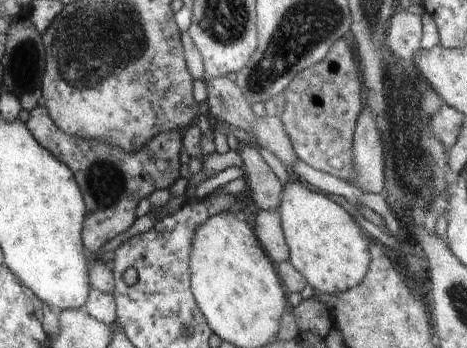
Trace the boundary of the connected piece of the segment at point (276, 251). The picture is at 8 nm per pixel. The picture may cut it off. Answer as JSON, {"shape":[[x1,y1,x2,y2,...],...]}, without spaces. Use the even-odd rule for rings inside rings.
{"shape":[[276,209,259,210,253,231,271,262,281,263,289,260,289,246]]}

